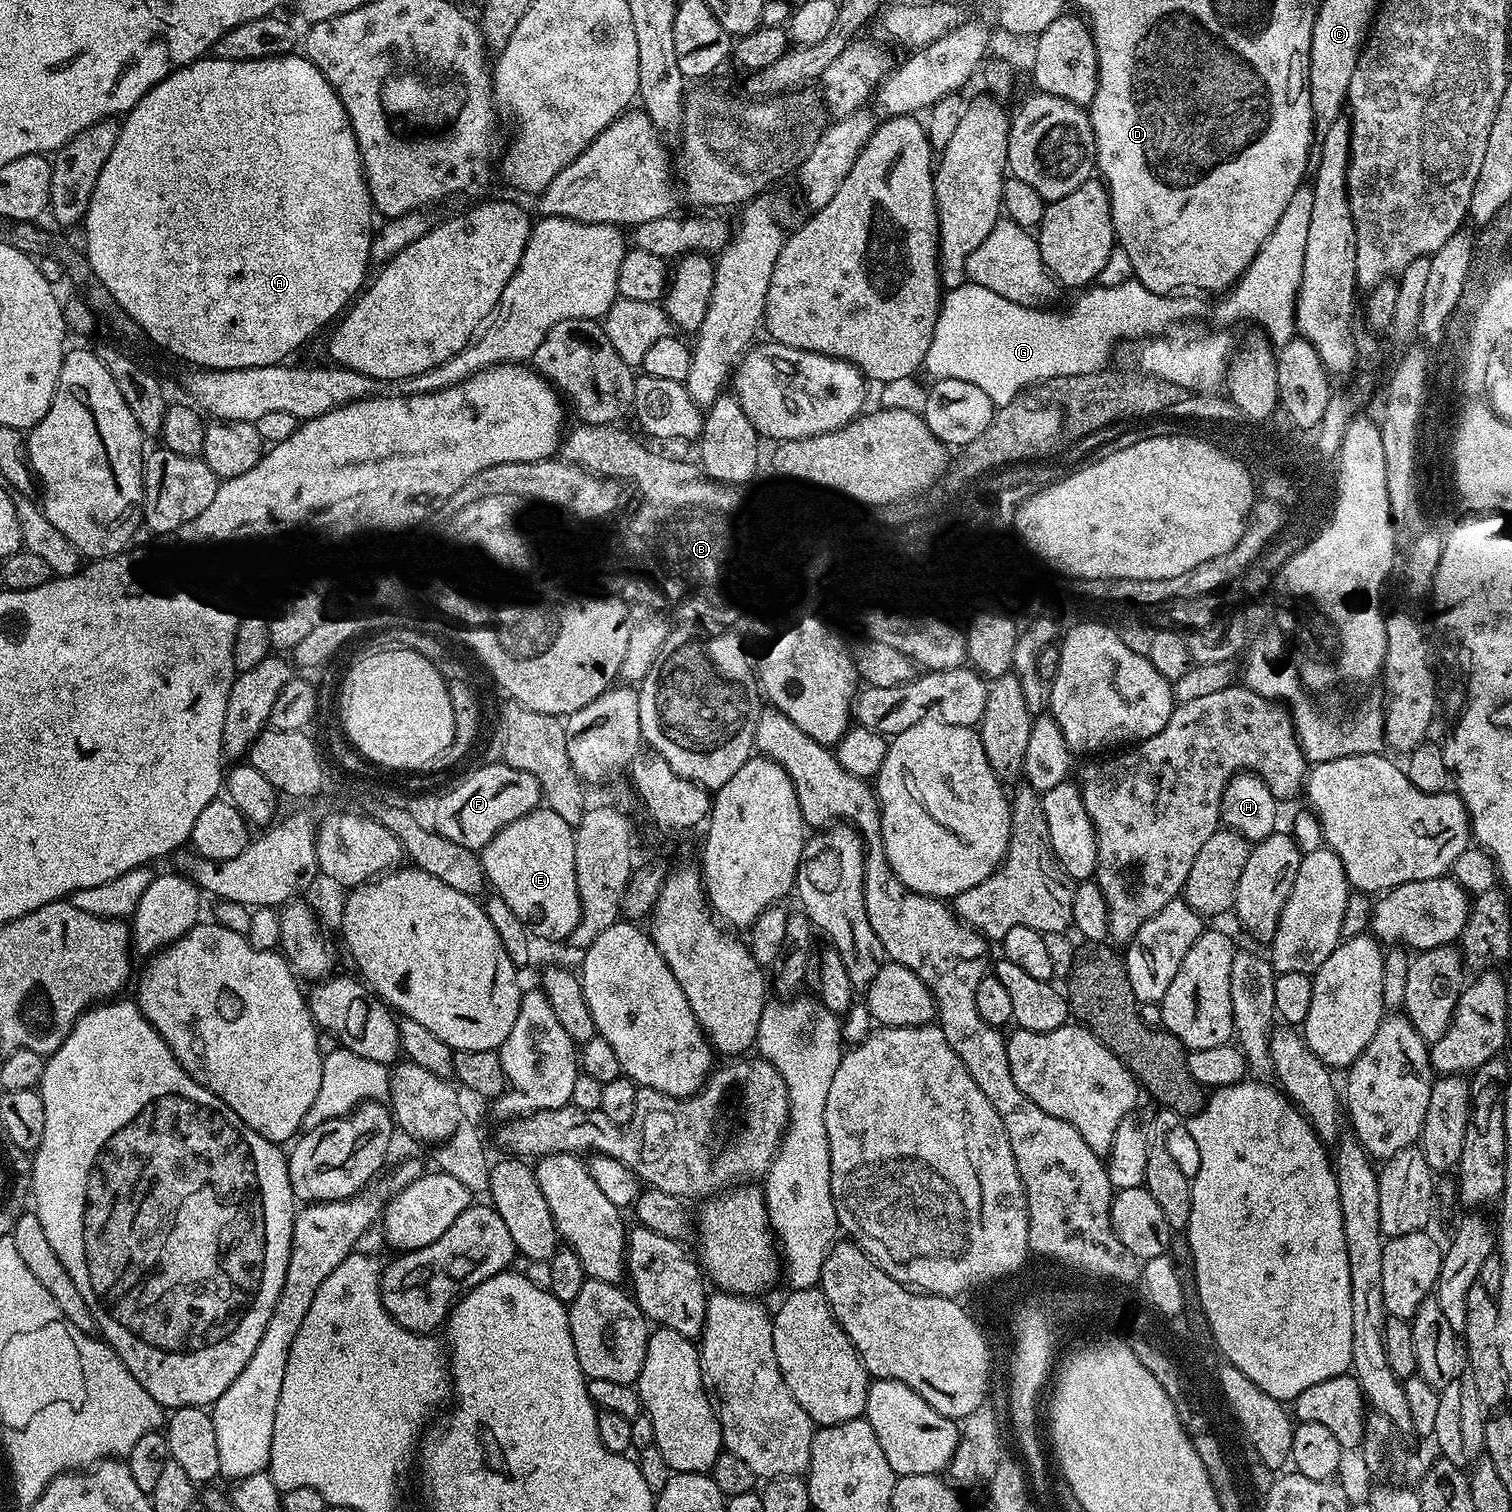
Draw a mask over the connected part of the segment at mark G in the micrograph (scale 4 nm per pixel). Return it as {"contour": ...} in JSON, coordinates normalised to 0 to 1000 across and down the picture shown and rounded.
{"contour":[[[745,184],[741,188],[730,188],[728,190],[720,190],[715,192],[709,204],[704,206],[690,206],[690,203],[679,204],[677,201],[668,200],[652,189],[638,187],[629,191],[624,196],[620,213],[618,216],[618,224],[612,234],[610,243],[614,243],[616,250],[625,251],[634,250],[636,253],[644,253],[656,265],[657,268],[667,267],[675,257],[687,254],[688,252],[698,251],[700,249],[721,247],[728,245],[740,225],[756,226],[757,224],[768,222],[773,219],[774,214],[794,209],[796,206],[797,196],[794,194],[763,194],[758,192],[755,187]]]}

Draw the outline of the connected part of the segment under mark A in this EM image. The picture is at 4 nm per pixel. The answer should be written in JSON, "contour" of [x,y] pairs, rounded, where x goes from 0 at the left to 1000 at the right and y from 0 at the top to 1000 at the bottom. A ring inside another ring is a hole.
{"contour":[[[200,36],[179,37],[174,38],[173,40],[165,40],[149,40],[141,36],[140,38],[133,38],[127,42],[116,45],[110,52],[107,52],[107,54],[102,56],[81,77],[78,94],[75,94],[75,99],[73,99],[73,104],[70,104],[70,110],[67,110],[67,114],[65,115],[65,118],[62,120],[62,127],[60,128],[60,136],[56,142],[54,151],[56,151],[56,159],[58,161],[57,169],[62,181],[65,183],[71,192],[73,192],[73,194],[75,196],[78,202],[81,202],[81,205],[86,210],[89,210],[89,212],[95,219],[96,223],[99,226],[101,224],[104,229],[109,230],[112,235],[117,235],[118,237],[122,238],[124,241],[130,241],[127,242],[130,244],[145,245],[146,243],[179,242],[190,239],[192,233],[197,232],[211,217],[216,216],[215,218],[216,218],[232,202],[239,191],[241,190],[242,183],[244,182],[243,175],[245,175],[247,155],[246,143],[247,144],[246,129],[243,127],[243,120],[241,118],[241,109],[238,108],[238,100],[233,81],[230,80],[230,76],[221,60],[221,57],[218,57],[218,54],[216,54],[213,46],[210,46],[210,44],[208,44],[208,41],[205,41],[203,37]]]}

